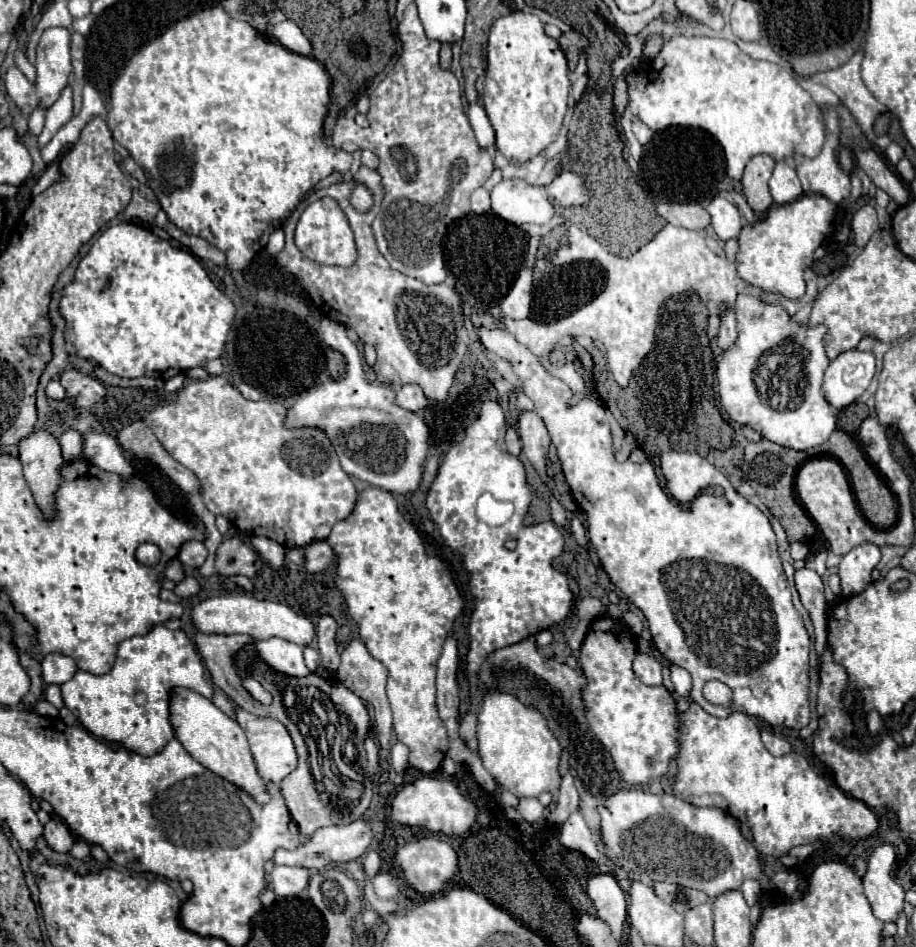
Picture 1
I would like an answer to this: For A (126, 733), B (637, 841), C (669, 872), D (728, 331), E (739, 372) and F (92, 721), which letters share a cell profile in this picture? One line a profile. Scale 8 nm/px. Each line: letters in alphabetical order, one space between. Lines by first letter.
A F
B C
D
E

